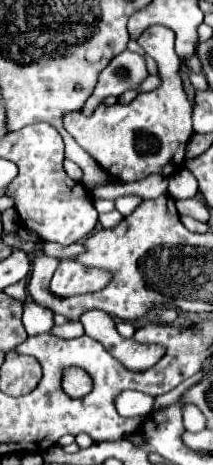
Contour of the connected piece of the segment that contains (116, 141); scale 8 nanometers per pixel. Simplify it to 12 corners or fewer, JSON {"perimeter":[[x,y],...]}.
{"perimeter":[[173,32],[137,38],[163,84],[129,104],[65,116],[75,142],[123,182],[185,164],[193,104]]}

